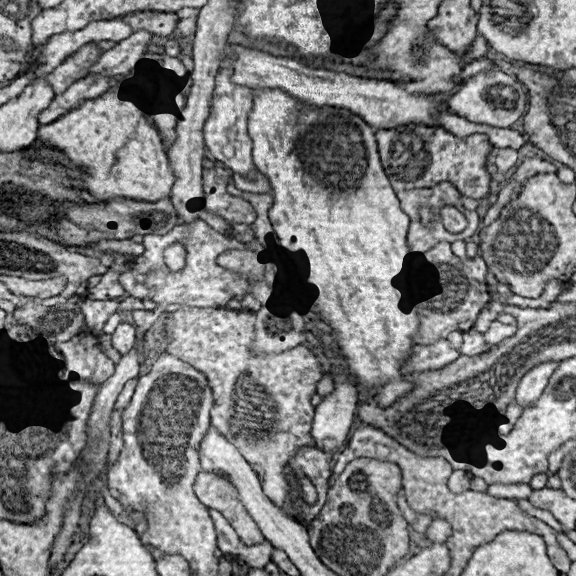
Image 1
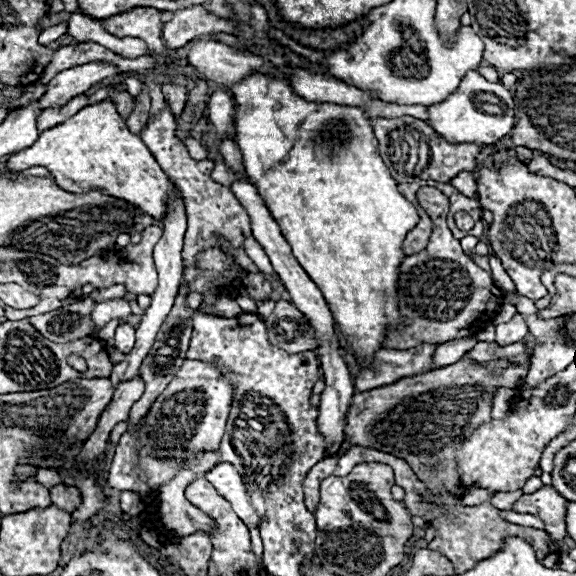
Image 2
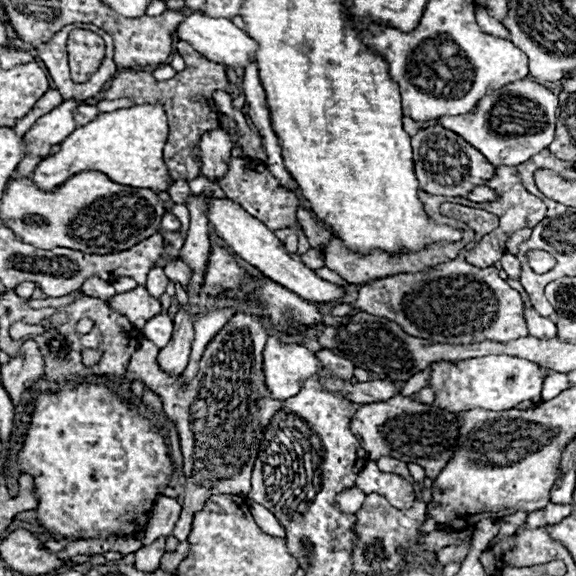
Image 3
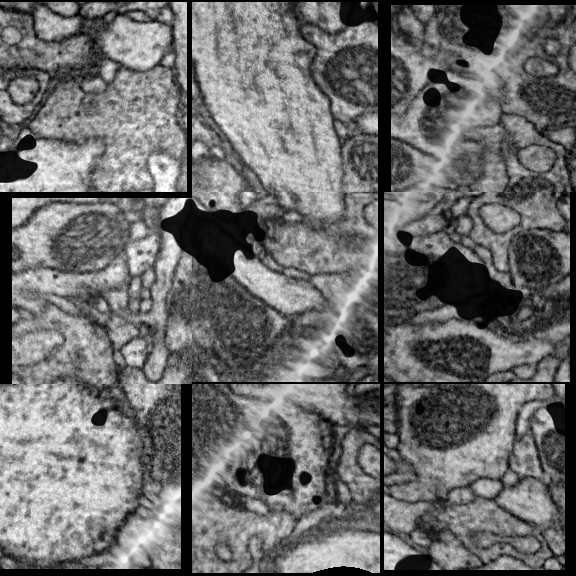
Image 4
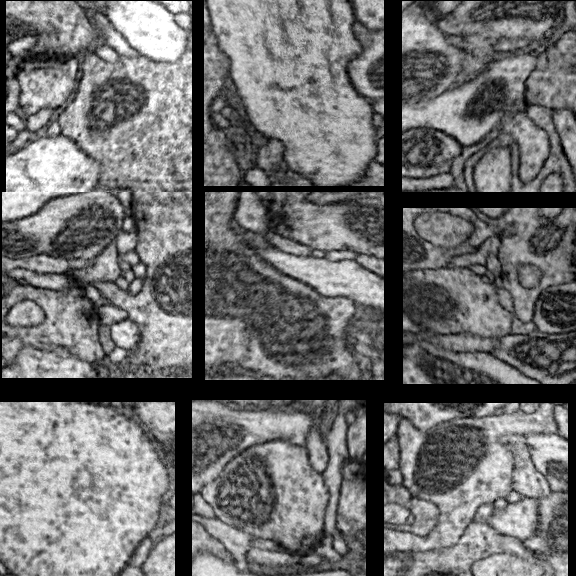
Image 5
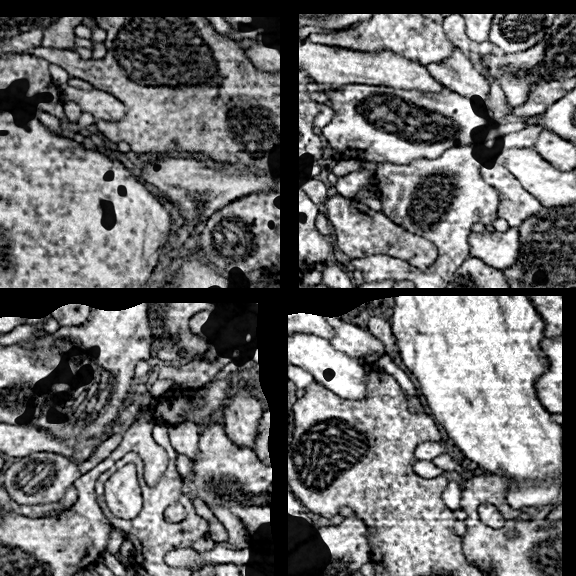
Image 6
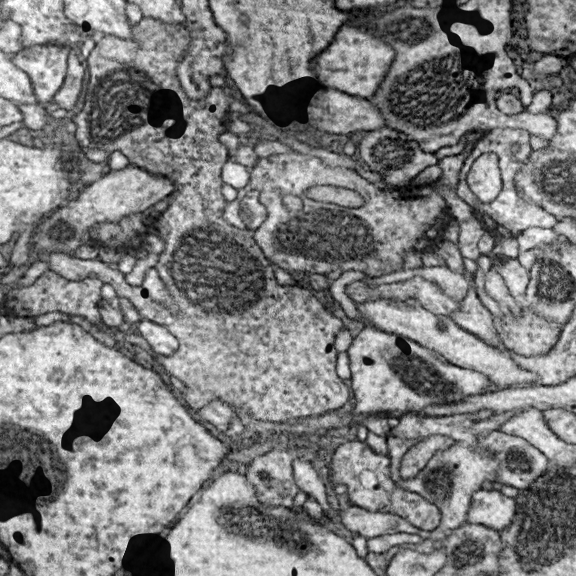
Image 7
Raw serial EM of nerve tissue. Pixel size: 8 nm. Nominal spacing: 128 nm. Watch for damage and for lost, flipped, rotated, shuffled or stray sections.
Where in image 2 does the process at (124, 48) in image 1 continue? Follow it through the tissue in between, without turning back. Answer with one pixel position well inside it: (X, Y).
(71, 82)

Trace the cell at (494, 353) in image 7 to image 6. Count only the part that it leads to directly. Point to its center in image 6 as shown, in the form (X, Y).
(337, 67)

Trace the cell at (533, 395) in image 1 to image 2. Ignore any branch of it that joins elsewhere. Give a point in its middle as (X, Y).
(553, 354)

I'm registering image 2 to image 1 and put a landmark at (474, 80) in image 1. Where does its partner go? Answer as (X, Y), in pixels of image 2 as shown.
(471, 90)

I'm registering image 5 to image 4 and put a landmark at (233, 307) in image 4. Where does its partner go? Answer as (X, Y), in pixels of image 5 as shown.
(262, 295)

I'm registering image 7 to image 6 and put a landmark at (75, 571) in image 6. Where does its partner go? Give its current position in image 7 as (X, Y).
(427, 252)

